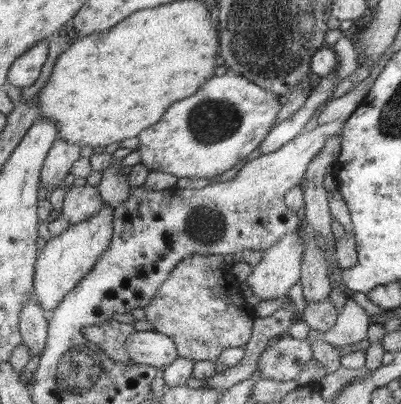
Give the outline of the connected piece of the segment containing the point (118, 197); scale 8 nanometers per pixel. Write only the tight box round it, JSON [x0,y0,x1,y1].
[97,147,132,207]

